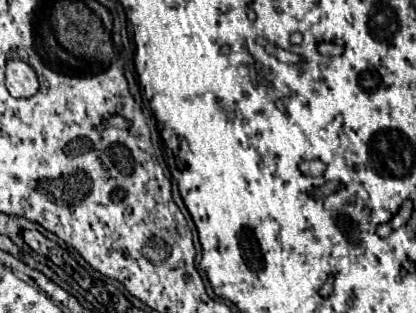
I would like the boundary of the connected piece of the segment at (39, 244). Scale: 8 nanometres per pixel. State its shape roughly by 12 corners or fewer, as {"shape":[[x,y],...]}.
{"shape":[[36,229],[24,231],[24,241],[40,255],[48,255],[50,239]]}

